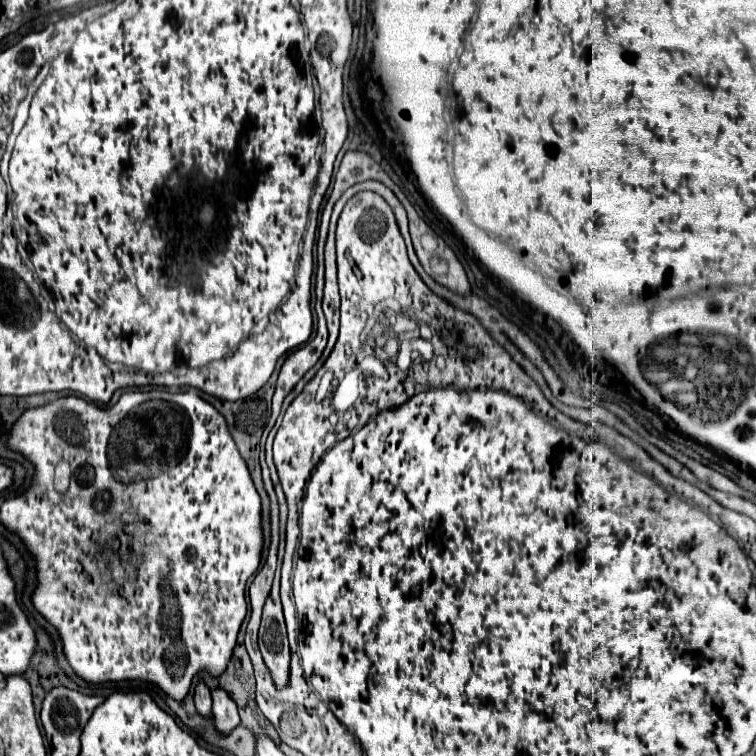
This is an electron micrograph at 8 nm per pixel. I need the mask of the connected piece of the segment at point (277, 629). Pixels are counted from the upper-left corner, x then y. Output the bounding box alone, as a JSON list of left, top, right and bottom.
[259,586,291,688]

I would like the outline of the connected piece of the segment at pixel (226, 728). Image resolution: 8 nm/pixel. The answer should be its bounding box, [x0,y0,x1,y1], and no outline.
[213,690,239,736]

